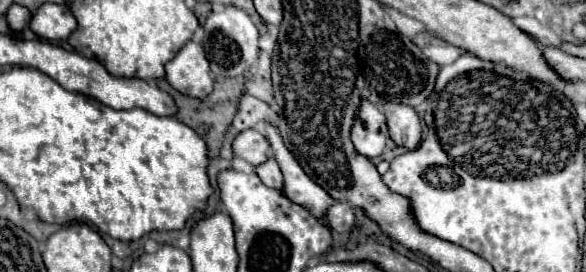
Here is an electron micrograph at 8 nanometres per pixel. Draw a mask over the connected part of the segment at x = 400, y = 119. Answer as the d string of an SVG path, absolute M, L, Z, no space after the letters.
M385 102L383 112L387 116L391 140L397 146L403 146L409 150L417 148L417 144L421 142L421 122L417 112L411 106L395 104L395 102Z

